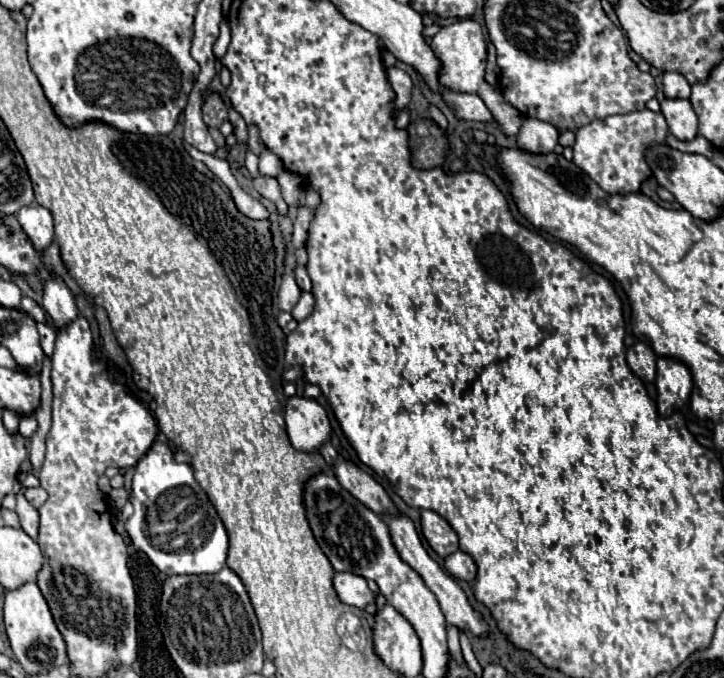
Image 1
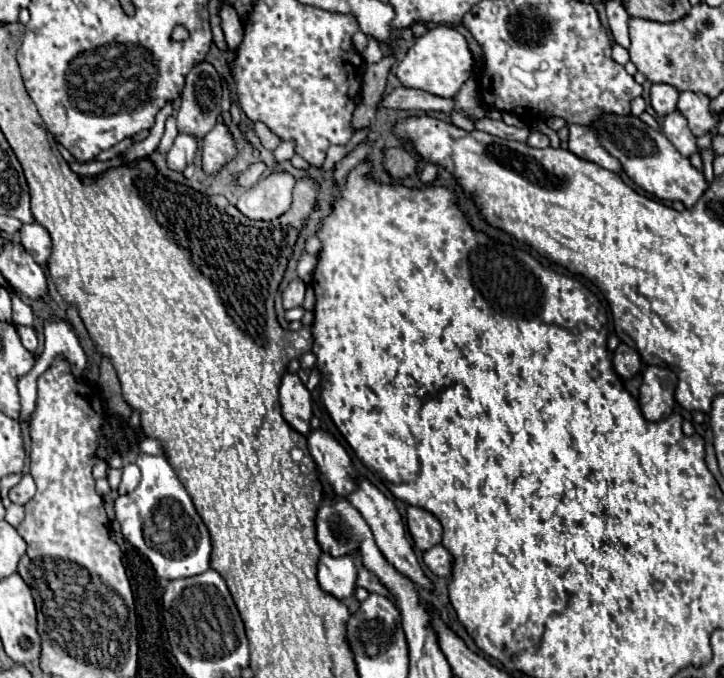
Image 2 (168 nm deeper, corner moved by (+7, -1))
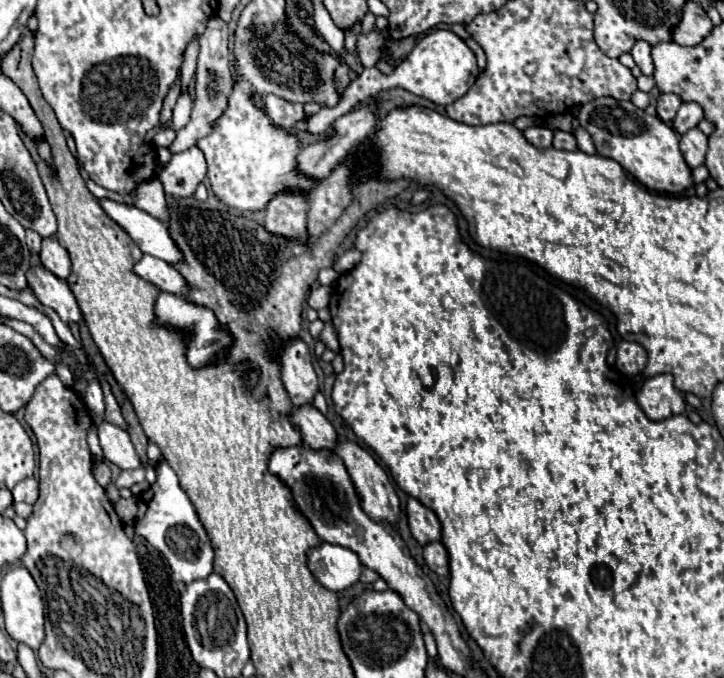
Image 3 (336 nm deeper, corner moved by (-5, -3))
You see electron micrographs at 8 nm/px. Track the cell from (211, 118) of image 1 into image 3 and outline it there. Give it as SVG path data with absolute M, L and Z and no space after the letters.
M216 15L208 21L208 27L204 35L198 39L200 55L198 55L198 67L196 67L196 85L194 85L194 105L190 123L178 131L176 141L170 145L172 153L180 153L188 147L192 147L198 139L212 133L214 123L224 115L228 107L228 97L232 93L232 77L228 69L228 25Z

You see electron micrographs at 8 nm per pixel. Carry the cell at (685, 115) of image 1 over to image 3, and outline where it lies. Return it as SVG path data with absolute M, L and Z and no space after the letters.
M692 127L684 135L680 135L680 149L688 167L694 169L704 163L708 151L708 137L698 127Z

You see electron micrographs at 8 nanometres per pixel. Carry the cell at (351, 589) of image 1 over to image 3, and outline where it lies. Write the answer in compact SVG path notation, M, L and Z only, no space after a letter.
M322 543L308 553L308 567L312 575L330 591L344 591L352 587L362 573L362 563L354 551Z

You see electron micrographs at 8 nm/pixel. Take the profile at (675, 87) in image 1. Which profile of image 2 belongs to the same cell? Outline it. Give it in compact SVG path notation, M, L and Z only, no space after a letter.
M656 83L652 85L650 89L650 105L654 107L654 111L658 115L668 115L676 109L676 103L678 103L678 91L670 85L664 85L664 83Z

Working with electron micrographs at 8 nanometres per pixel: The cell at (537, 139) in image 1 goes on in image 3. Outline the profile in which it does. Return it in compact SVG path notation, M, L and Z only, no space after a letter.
M554 131L554 141L552 141L554 149L566 149L566 151L574 151L576 147L576 139L572 133L564 133L564 131Z

